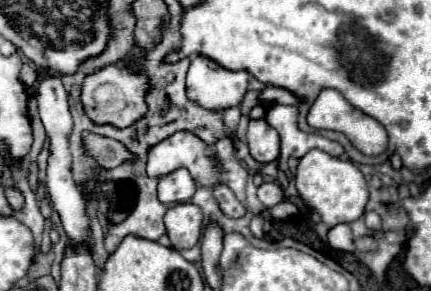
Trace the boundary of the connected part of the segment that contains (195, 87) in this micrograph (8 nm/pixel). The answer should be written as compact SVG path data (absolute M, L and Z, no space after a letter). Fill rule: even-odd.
M196 54L186 78L188 98L208 110L230 108L242 102L248 90L248 78L248 72L224 70L218 62Z

